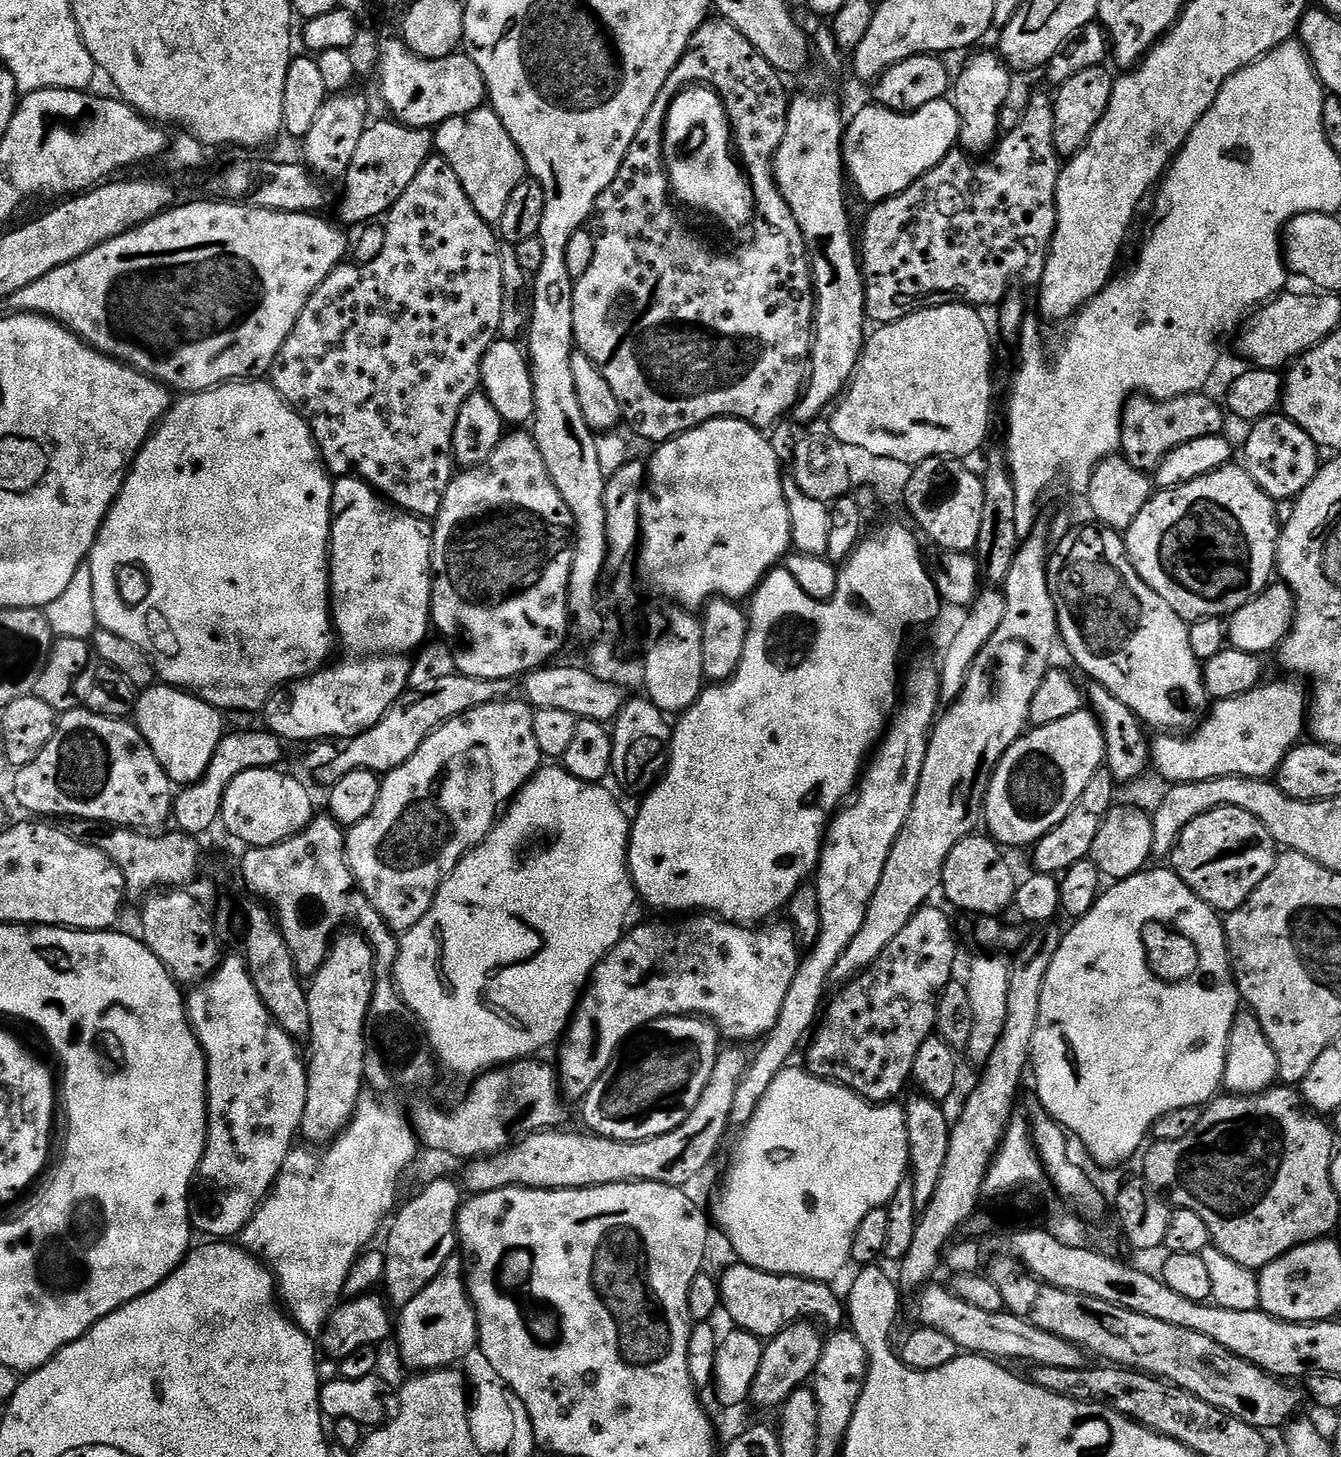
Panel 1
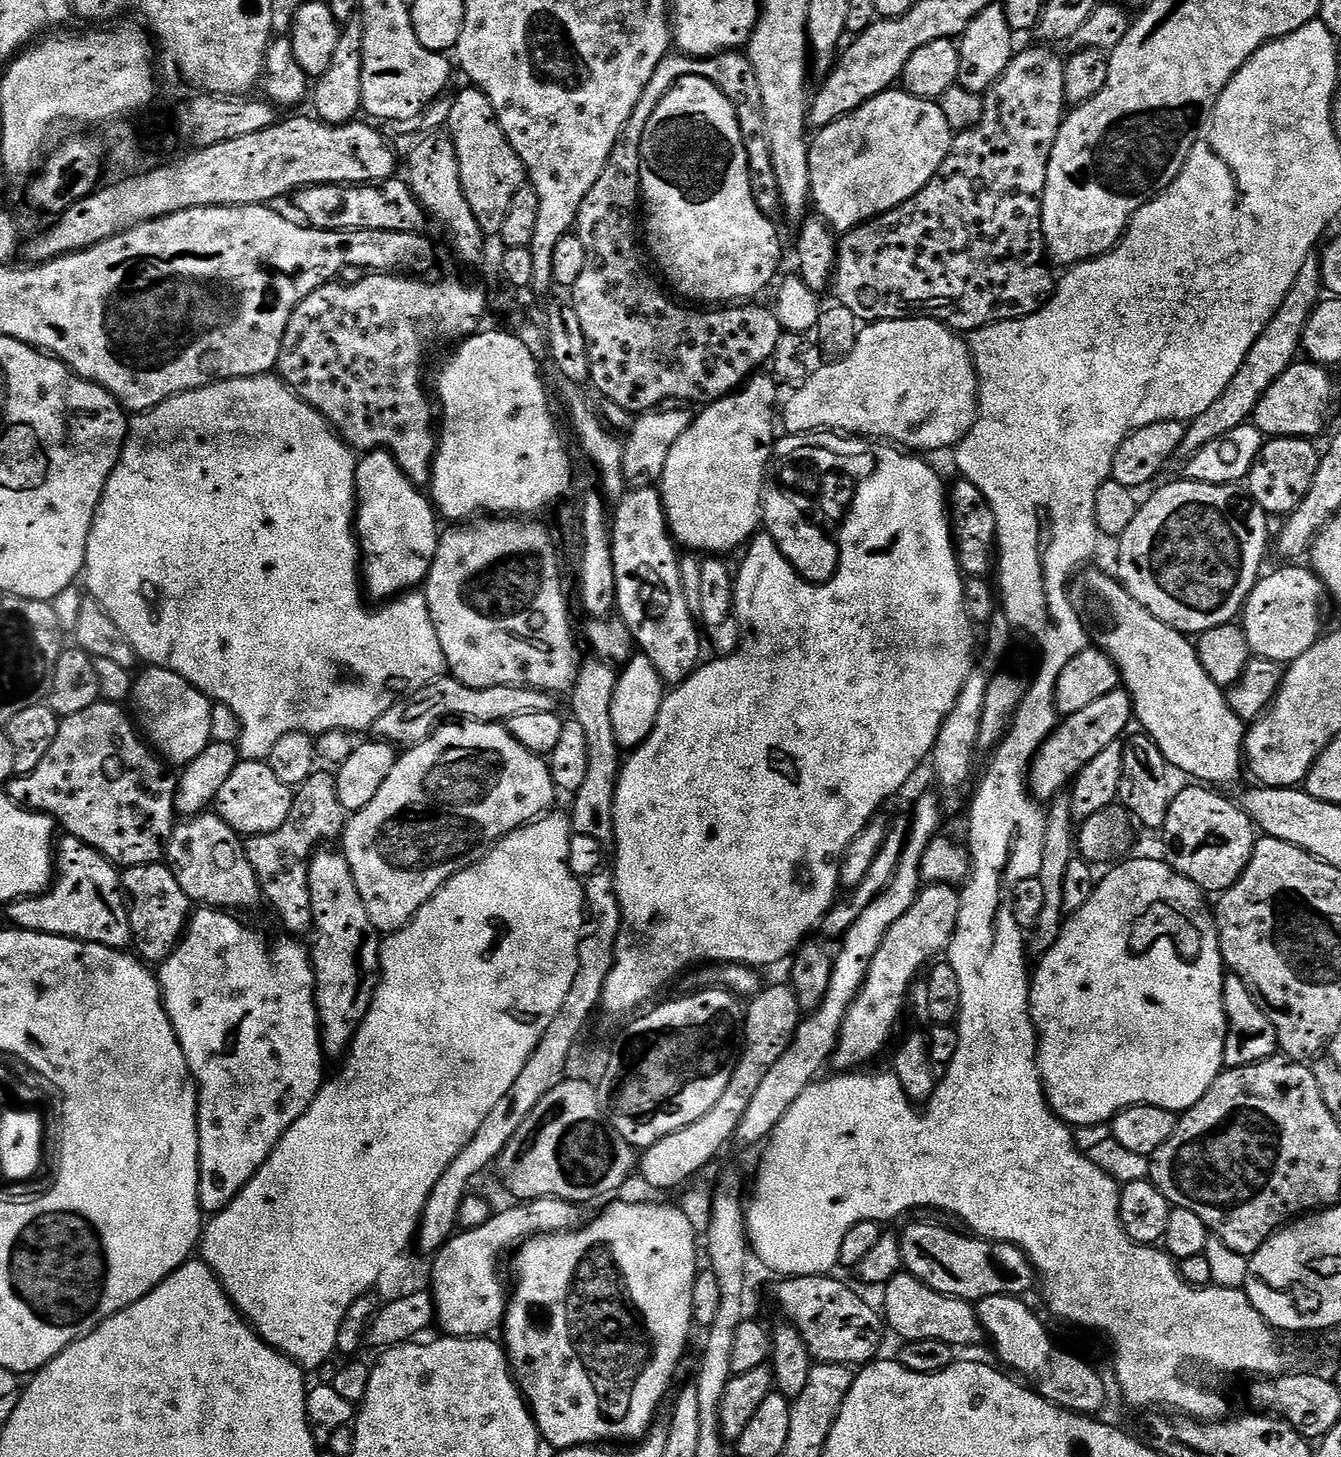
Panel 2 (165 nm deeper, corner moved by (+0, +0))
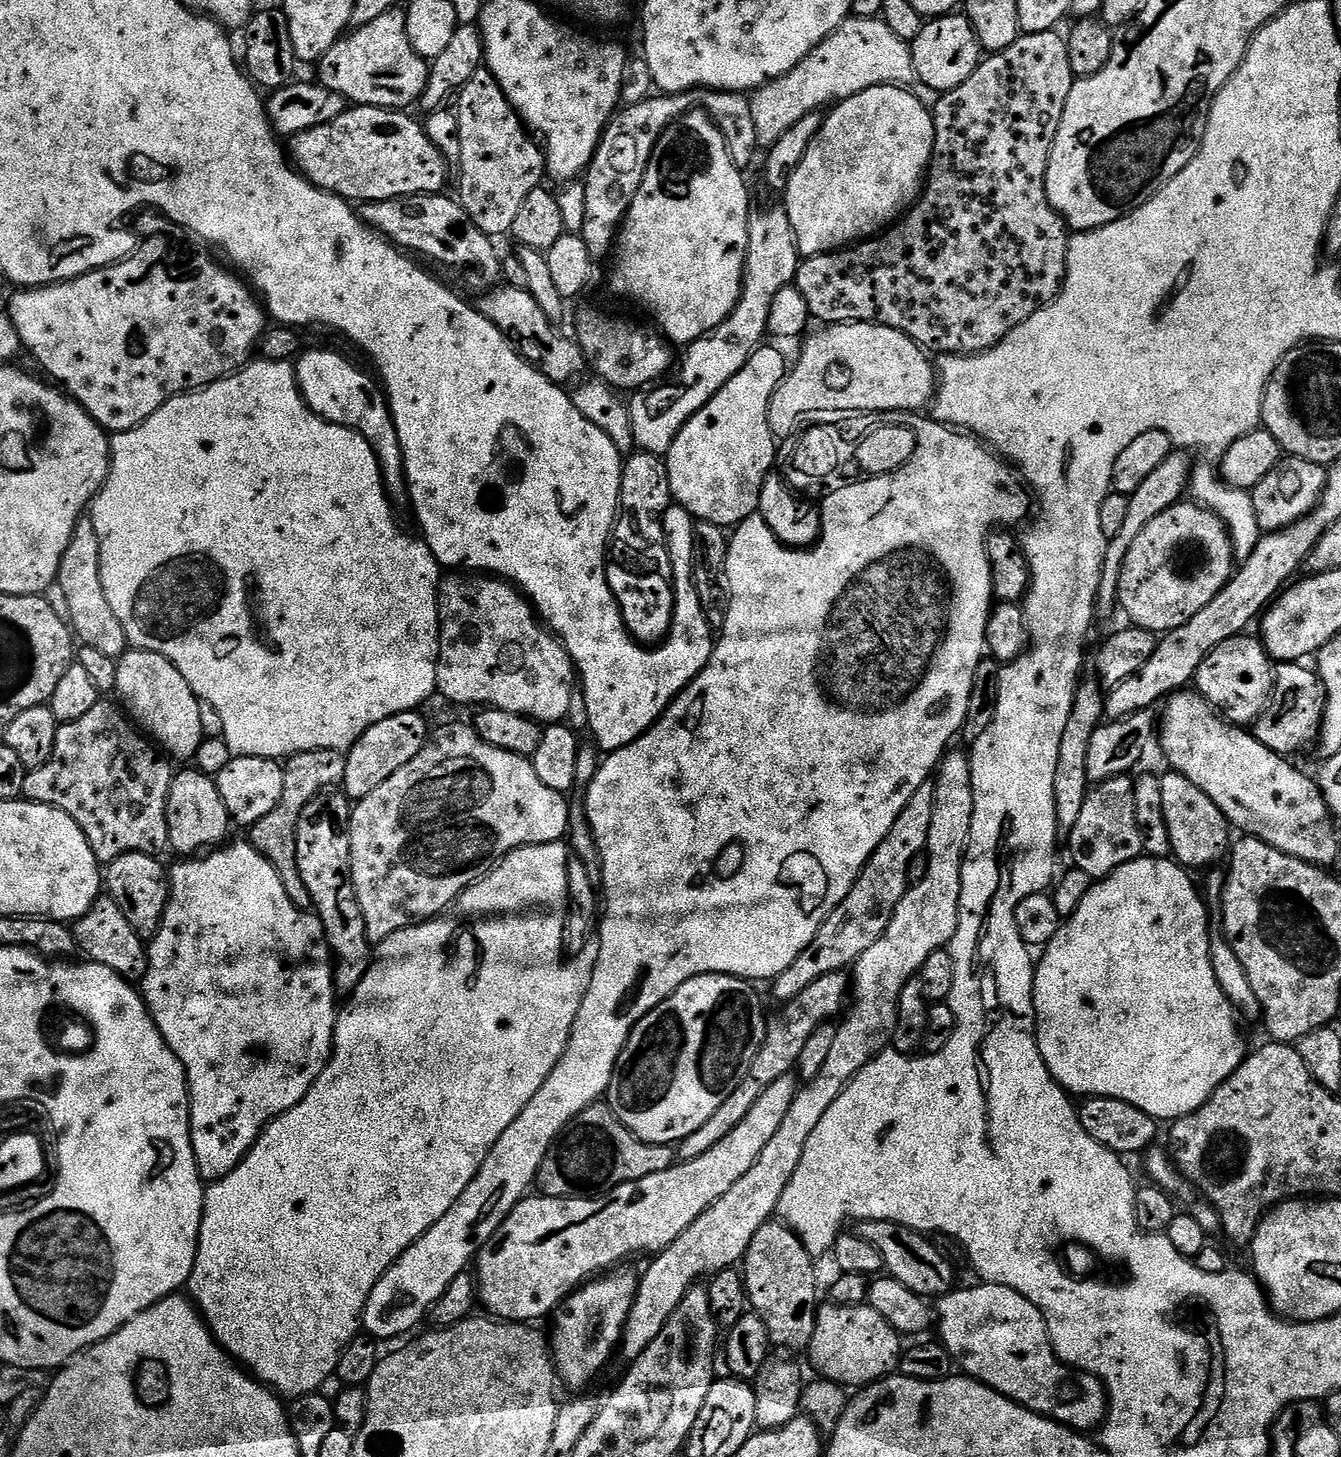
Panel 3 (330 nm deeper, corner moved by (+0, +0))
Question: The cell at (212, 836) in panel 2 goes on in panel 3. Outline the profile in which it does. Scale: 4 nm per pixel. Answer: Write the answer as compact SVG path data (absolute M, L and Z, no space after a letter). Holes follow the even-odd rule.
M195 766L181 768L184 769L181 772L179 769L170 782L166 826L171 851L181 852L181 857L188 858L219 845L225 839L223 836L227 834L228 827L233 827L234 821L226 810L226 802L222 802L222 794L218 794L215 779Z

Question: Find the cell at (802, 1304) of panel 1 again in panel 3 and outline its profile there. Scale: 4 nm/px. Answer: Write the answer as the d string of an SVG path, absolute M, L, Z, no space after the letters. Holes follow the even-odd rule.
M825 1302L819 1305L816 1313L810 1355L820 1367L819 1375L823 1379L843 1384L848 1390L860 1390L899 1369L902 1337L886 1318L882 1318L882 1314L878 1314L878 1310L868 1304L846 1306Z

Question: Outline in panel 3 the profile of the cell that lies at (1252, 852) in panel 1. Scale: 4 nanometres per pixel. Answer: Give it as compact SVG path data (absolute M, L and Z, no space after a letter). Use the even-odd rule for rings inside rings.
M1168 770L1168 773L1160 776L1160 781L1162 810L1166 818L1166 830L1170 830L1172 856L1189 870L1208 870L1219 865L1216 863L1220 859L1223 861L1230 852L1230 825L1222 810L1218 810L1218 806L1214 806L1214 802L1210 802L1210 798L1202 794L1202 790L1198 790L1198 786L1194 786L1194 782L1190 782L1190 778L1181 772Z

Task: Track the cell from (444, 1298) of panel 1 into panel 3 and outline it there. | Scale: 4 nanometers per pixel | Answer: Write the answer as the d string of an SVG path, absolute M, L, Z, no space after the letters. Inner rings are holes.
M789 1074L778 1078L778 1082L773 1082L771 1086L762 1094L762 1098L758 1098L758 1102L754 1102L754 1106L750 1109L750 1114L746 1114L746 1118L742 1118L742 1122L738 1126L734 1126L734 1130L730 1130L730 1134L726 1134L726 1138L722 1138L722 1142L718 1142L718 1146L714 1146L711 1150L706 1150L706 1154L702 1154L702 1158L694 1158L677 1162L664 1172L658 1174L650 1174L641 1180L634 1182L626 1182L619 1184L616 1188L603 1193L599 1196L591 1198L565 1198L562 1196L545 1196L543 1194L532 1194L520 1201L514 1206L514 1210L502 1222L502 1226L498 1226L498 1230L480 1249L480 1255L474 1261L474 1275L476 1278L476 1287L478 1289L478 1300L481 1305L484 1304L489 1308L493 1317L499 1318L505 1322L540 1322L543 1316L551 1317L556 1309L576 1291L577 1288L588 1283L589 1280L599 1277L601 1274L607 1273L609 1270L615 1269L623 1260L628 1260L631 1256L640 1256L643 1252L647 1254L655 1254L661 1252L666 1246L670 1246L670 1242L674 1242L674 1238L678 1238L678 1234L682 1234L682 1230L686 1230L686 1226L690 1226L690 1222L694 1222L694 1218L698 1218L698 1214L702 1214L709 1206L718 1198L722 1198L726 1194L726 1190L730 1190L730 1186L734 1186L734 1182L738 1182L738 1178L743 1178L750 1166L754 1166L754 1162L758 1162L758 1154L762 1154L762 1149L770 1143L770 1138L774 1138L778 1126L782 1126L782 1121L786 1118L790 1106L794 1103L798 1091L798 1083L796 1084L795 1075Z

